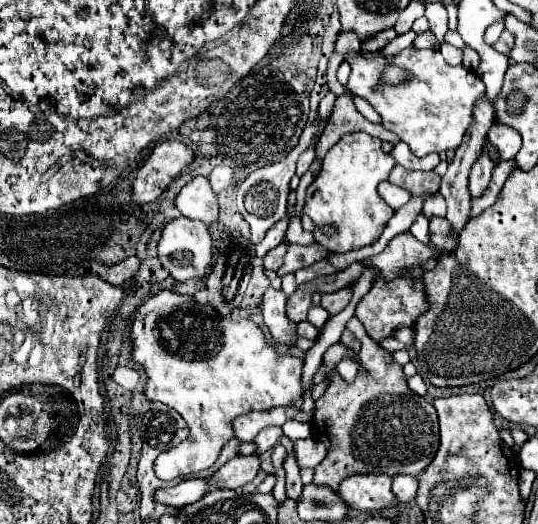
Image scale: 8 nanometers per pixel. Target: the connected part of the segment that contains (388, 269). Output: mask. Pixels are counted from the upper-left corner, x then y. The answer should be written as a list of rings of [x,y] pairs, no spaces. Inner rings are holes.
[[[403,232],[403,234],[397,234],[379,256],[373,256],[373,258],[361,260],[361,262],[365,262],[365,266],[379,268],[391,280],[391,278],[395,278],[395,274],[399,272],[399,268],[409,268],[411,271],[415,270],[433,252],[443,254],[441,250],[431,250],[429,246],[421,244],[419,240],[415,240],[411,236],[411,232]]]

